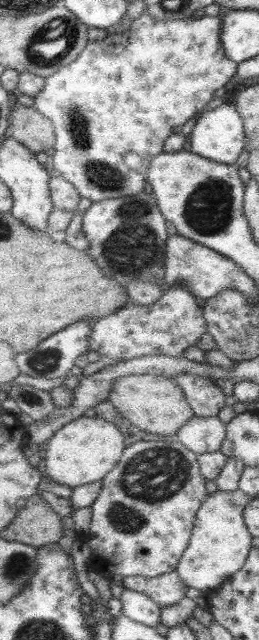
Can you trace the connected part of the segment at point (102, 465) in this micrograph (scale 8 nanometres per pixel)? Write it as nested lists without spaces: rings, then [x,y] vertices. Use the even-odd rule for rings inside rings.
[[[89,413],[82,417],[76,418],[61,427],[49,440],[46,448],[46,455],[43,460],[44,471],[51,479],[59,484],[71,486],[83,486],[92,482],[99,482],[119,464],[119,461],[126,450],[126,435],[119,428],[118,424],[112,423],[99,416],[89,417]]]

